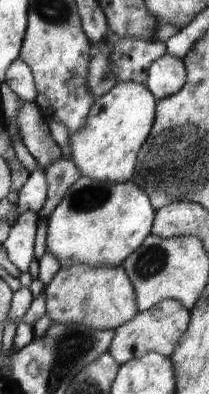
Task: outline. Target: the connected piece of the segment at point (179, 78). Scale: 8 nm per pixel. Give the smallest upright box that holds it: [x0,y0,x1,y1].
[145,53,187,101]

